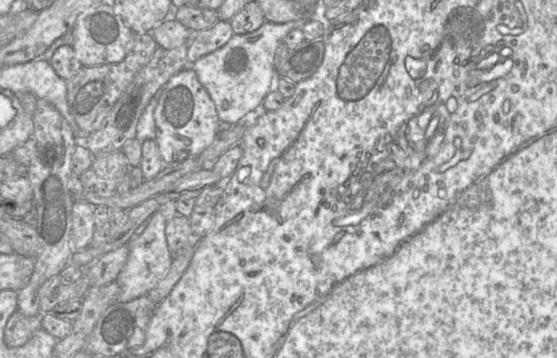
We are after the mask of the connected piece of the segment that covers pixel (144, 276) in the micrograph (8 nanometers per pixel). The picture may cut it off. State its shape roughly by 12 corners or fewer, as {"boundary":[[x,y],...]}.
{"boundary":[[156,211],[127,243],[117,302],[146,295],[173,260]]}

